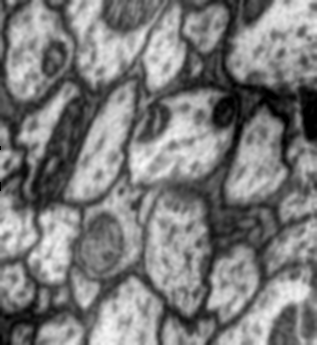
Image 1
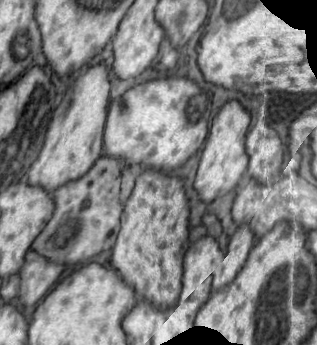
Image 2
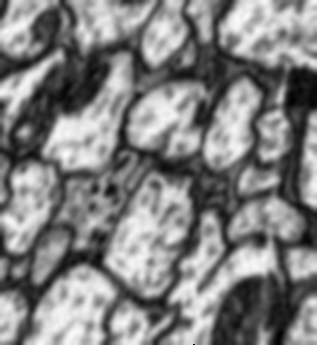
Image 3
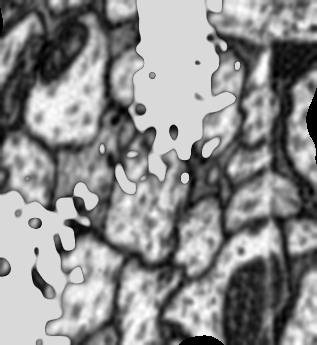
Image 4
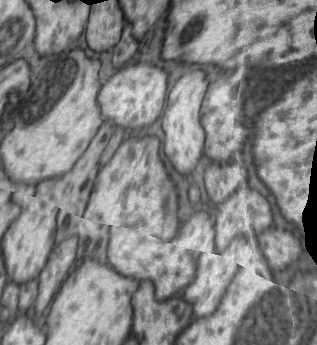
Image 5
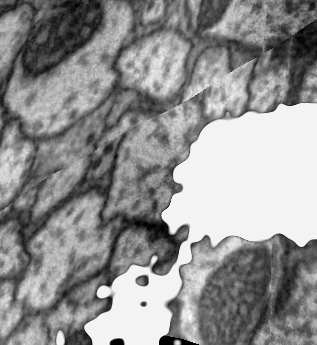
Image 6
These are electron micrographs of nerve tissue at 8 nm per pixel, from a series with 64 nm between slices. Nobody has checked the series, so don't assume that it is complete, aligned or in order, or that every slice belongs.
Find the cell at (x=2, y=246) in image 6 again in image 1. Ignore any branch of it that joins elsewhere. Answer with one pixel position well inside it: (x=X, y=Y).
(x=60, y=338)

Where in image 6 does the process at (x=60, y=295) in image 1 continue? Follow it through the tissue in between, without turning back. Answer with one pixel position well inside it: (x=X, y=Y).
(x=25, y=201)

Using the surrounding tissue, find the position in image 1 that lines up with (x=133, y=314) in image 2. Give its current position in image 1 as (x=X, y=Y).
(x=162, y=318)

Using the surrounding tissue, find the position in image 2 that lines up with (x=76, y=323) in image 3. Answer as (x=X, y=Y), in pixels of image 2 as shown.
(x=83, y=324)

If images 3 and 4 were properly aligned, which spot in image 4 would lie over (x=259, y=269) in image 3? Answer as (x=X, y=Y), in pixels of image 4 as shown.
(x=261, y=256)

